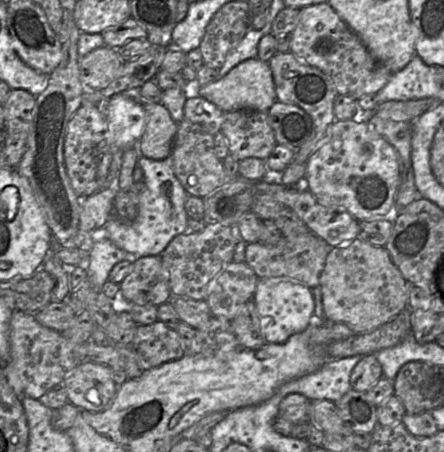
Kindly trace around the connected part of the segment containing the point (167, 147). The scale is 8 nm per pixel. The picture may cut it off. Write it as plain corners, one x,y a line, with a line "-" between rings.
161,103
143,105
146,125
140,139
141,154
153,160
163,160
172,153
177,132
176,123

